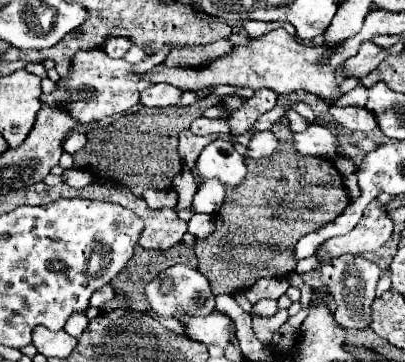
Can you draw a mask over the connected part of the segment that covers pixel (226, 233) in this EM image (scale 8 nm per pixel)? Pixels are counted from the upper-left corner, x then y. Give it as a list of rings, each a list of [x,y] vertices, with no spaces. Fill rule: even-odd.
[[[283,117],[273,125],[273,132],[281,138],[279,150],[271,158],[247,160],[247,178],[237,188],[227,188],[225,202],[221,210],[215,214],[215,232],[203,240],[195,240],[195,254],[199,260],[199,272],[207,276],[213,294],[233,294],[237,290],[251,288],[259,278],[279,278],[287,276],[295,270],[293,248],[297,240],[307,234],[319,230],[323,224],[335,220],[349,204],[349,196],[343,188],[343,178],[331,160],[315,158],[315,156],[299,156],[295,146],[291,144],[291,128],[287,126],[287,118]]]

